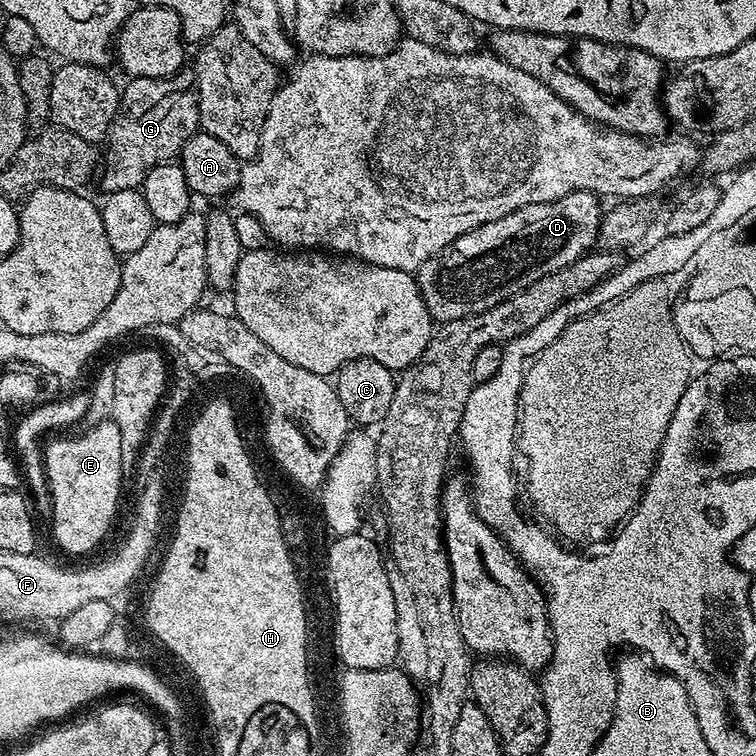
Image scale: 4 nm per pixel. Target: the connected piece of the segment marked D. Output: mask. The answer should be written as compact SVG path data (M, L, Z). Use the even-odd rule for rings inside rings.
M571 192L557 200L522 206L454 238L414 273L433 321L457 320L490 310L530 282L573 264L596 243L602 219L600 204L601 197L595 192Z

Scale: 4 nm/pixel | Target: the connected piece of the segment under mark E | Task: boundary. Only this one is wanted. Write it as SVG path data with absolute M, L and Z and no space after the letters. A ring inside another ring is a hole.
M114 422L107 423L96 424L81 436L49 439L44 452L48 484L52 487L52 532L61 550L76 556L99 546L120 508L120 487L126 467L124 447L120 427Z

